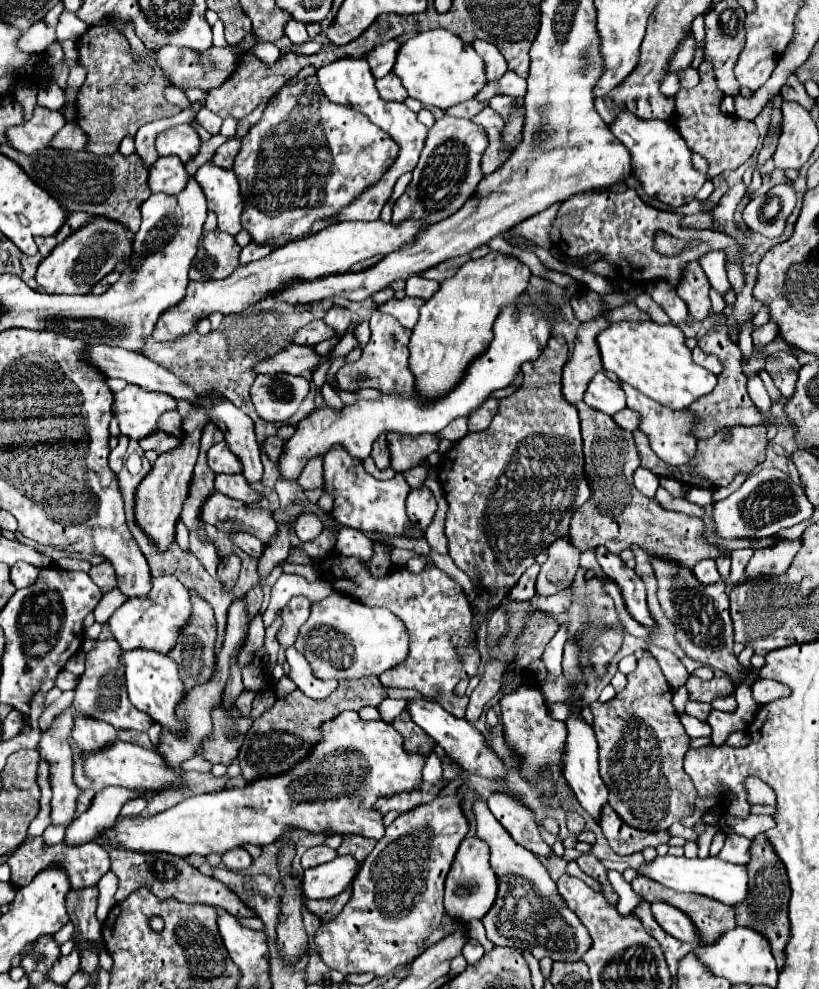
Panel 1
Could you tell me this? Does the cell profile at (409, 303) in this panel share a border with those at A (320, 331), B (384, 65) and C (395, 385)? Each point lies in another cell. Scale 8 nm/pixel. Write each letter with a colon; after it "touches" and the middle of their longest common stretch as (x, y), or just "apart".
A: apart
B: apart
C: touches (395, 319)

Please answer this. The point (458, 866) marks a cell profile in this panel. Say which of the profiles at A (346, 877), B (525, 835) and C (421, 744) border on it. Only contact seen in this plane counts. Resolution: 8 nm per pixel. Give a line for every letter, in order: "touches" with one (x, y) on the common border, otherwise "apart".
A: apart
B: apart
C: apart

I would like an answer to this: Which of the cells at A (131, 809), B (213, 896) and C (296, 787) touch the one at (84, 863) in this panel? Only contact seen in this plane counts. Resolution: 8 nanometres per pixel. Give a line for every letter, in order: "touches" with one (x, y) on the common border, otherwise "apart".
A: apart
B: touches (109, 859)
C: touches (102, 843)

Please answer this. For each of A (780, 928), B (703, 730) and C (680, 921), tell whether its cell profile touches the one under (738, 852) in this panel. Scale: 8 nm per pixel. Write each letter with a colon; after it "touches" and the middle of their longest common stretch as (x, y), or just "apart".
A: touches (749, 852)
B: apart
C: apart

